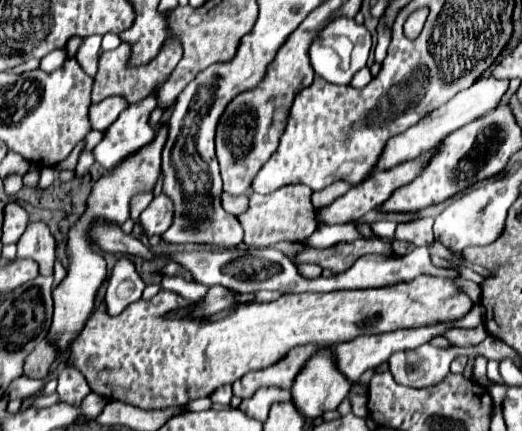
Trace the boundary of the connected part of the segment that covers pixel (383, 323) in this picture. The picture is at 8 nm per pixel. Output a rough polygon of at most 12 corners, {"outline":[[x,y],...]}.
{"outline":[[421,275],[285,293],[211,319],[161,289],[71,345],[93,393],[185,405],[297,345],[459,321],[473,301]]}

